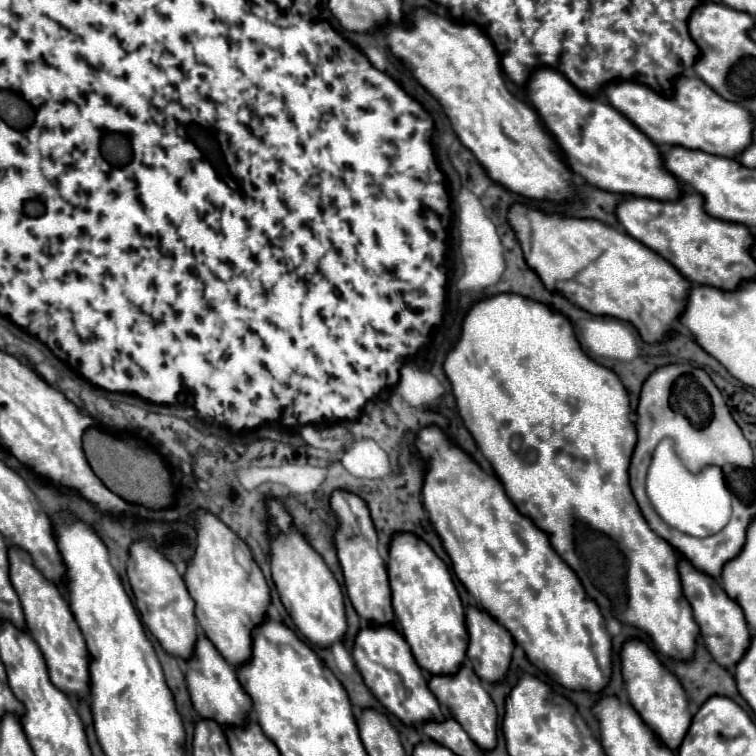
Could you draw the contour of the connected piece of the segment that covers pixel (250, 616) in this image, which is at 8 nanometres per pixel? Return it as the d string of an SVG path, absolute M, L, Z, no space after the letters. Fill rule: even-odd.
M197 511L197 551L187 565L185 583L195 601L195 617L205 637L227 659L231 667L239 667L251 655L251 631L263 623L271 603L269 587L259 565L253 561L249 547L215 515Z

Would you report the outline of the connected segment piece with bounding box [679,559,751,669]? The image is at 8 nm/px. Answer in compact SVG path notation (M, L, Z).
M685 559L679 561L679 573L681 573L681 583L683 583L683 593L693 607L693 615L701 629L705 647L709 649L709 653L721 667L725 667L725 669L735 667L751 643L751 631L747 627L741 607L733 599L727 597L727 593L723 591L721 583L717 579L697 571L689 561L685 561Z

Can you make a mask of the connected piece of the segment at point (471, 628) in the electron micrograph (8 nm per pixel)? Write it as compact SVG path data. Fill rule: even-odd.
M467 607L467 631L469 631L467 659L473 667L473 671L479 675L479 679L483 679L487 683L505 681L509 665L511 665L513 649L515 649L515 643L513 643L509 631L499 621L495 621L489 613L479 611L475 607Z

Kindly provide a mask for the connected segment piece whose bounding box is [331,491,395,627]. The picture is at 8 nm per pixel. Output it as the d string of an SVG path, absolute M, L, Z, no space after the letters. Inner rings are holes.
M335 491L331 495L331 509L339 517L339 531L335 535L337 555L343 567L347 595L361 619L365 619L369 625L391 625L393 623L393 607L391 607L391 589L389 589L389 577L385 561L381 559L377 551L377 533L367 509L367 503L347 491Z

